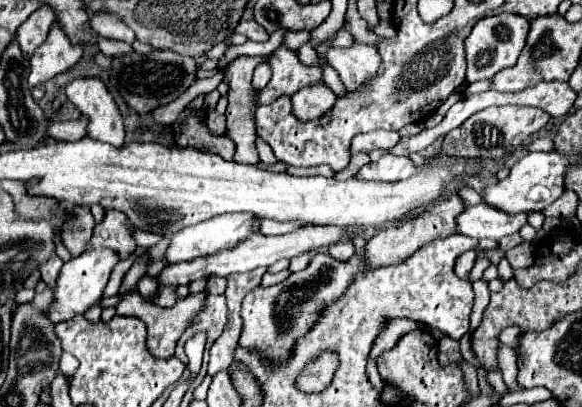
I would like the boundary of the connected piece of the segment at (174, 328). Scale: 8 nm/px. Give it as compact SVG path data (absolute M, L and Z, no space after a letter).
M129 292L129 294L119 296L119 298L121 300L115 306L117 314L121 316L133 316L143 320L147 326L147 350L151 352L153 358L167 360L175 352L175 344L177 344L177 338L179 338L181 330L185 330L185 322L189 322L189 318L193 318L193 314L197 314L197 306L201 306L201 298L205 298L205 292L201 292L197 296L187 296L185 300L177 300L177 304L173 308L159 308L153 302L145 302L139 292Z

